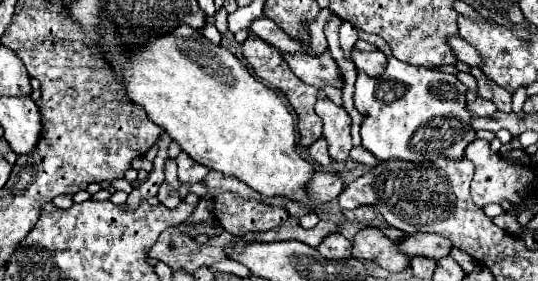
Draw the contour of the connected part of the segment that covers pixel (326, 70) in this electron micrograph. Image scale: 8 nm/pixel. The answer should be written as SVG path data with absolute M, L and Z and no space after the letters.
M325 51L321 57L309 57L309 55L285 55L289 67L297 77L301 77L307 85L313 85L317 89L323 89L325 85L333 85L337 89L343 89L343 79L339 75L339 69L335 61L331 59L329 51Z

